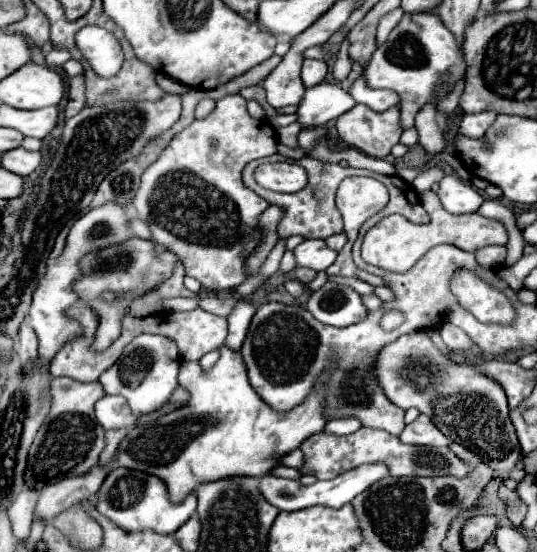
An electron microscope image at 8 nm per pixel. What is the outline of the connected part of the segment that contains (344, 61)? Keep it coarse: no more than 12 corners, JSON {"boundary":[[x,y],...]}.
{"boundary":[[344,42],[332,66],[334,80],[350,74],[348,42]]}

